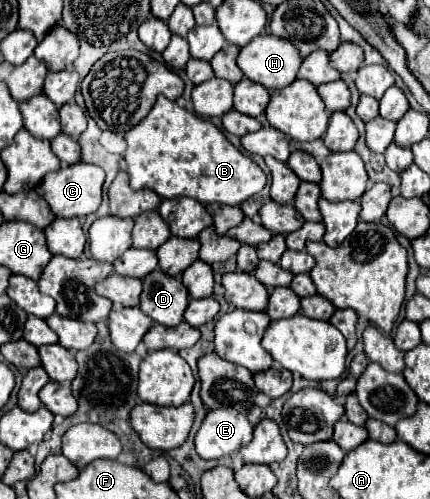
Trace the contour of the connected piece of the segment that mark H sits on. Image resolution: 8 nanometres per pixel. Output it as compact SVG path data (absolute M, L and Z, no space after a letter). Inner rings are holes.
M260 34L238 54L238 66L244 76L268 90L284 88L294 82L300 62L298 50L272 34Z

